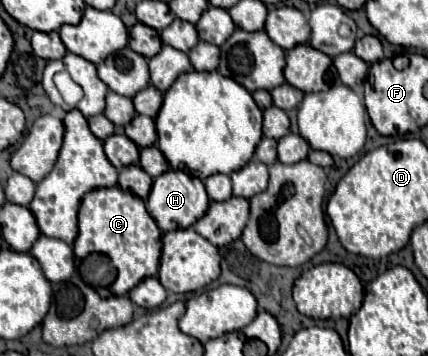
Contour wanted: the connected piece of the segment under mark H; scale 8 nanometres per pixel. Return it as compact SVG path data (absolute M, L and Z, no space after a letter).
M166 171L154 179L146 205L148 205L148 213L154 217L158 227L166 233L166 231L174 231L174 229L192 227L206 213L210 199L198 177L190 177L184 171Z

